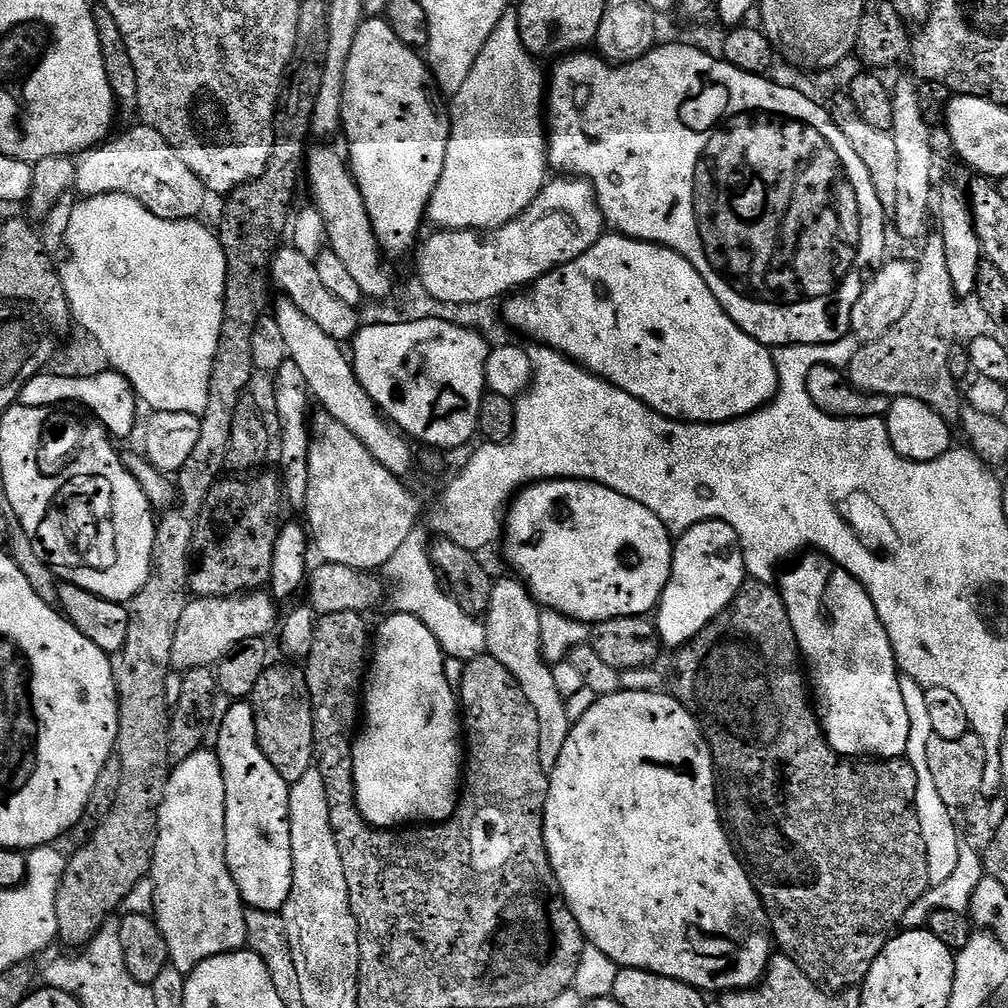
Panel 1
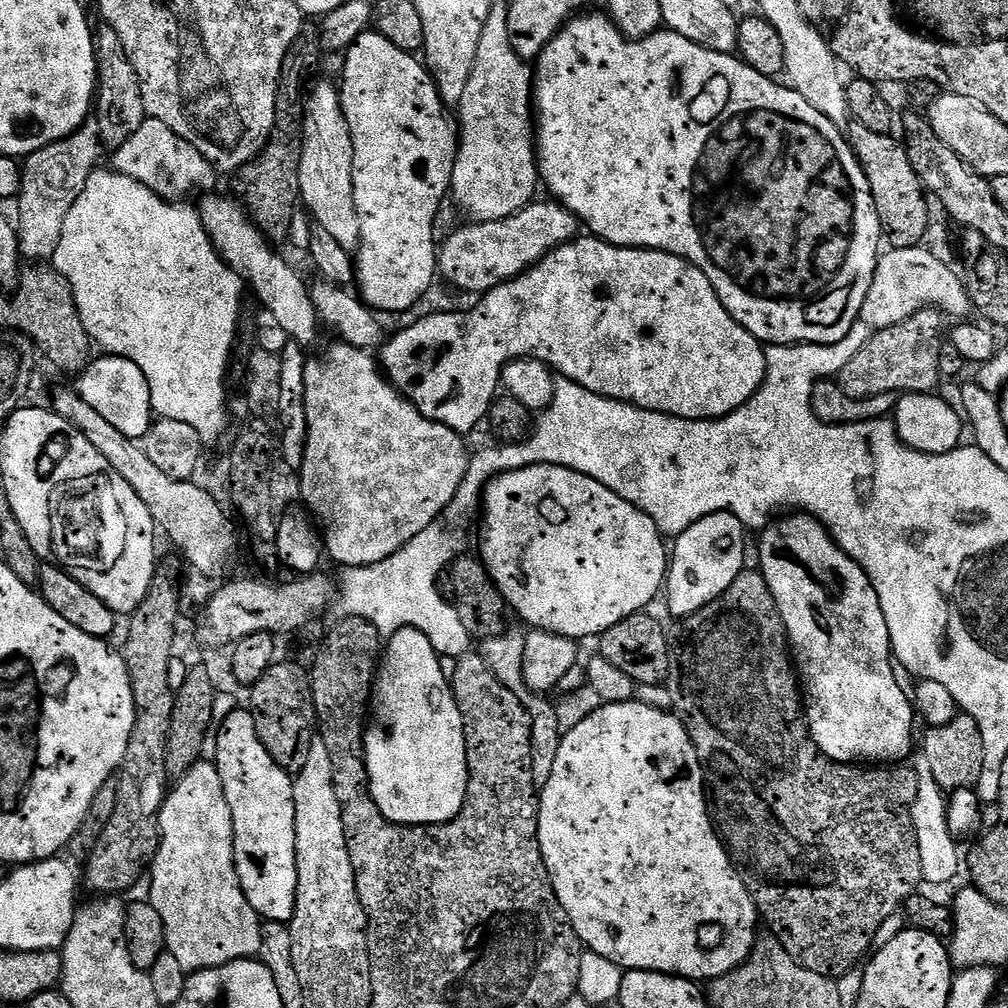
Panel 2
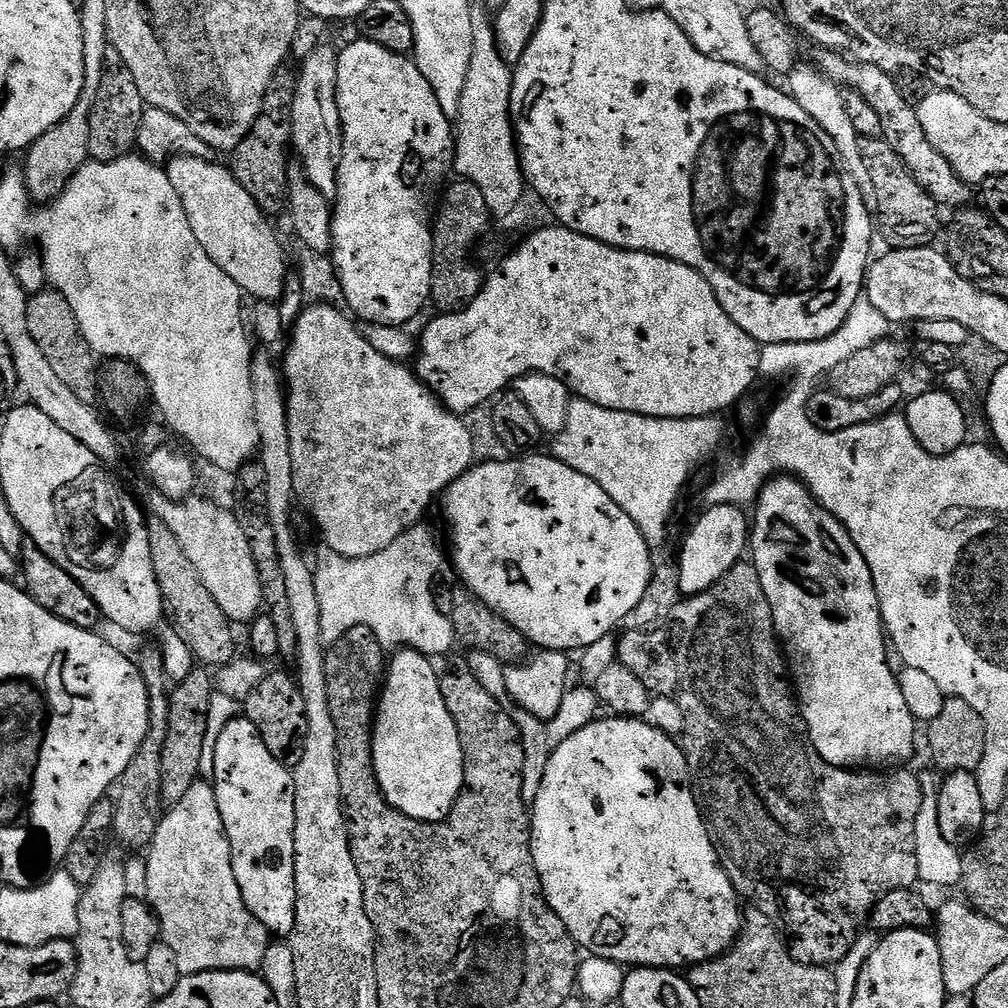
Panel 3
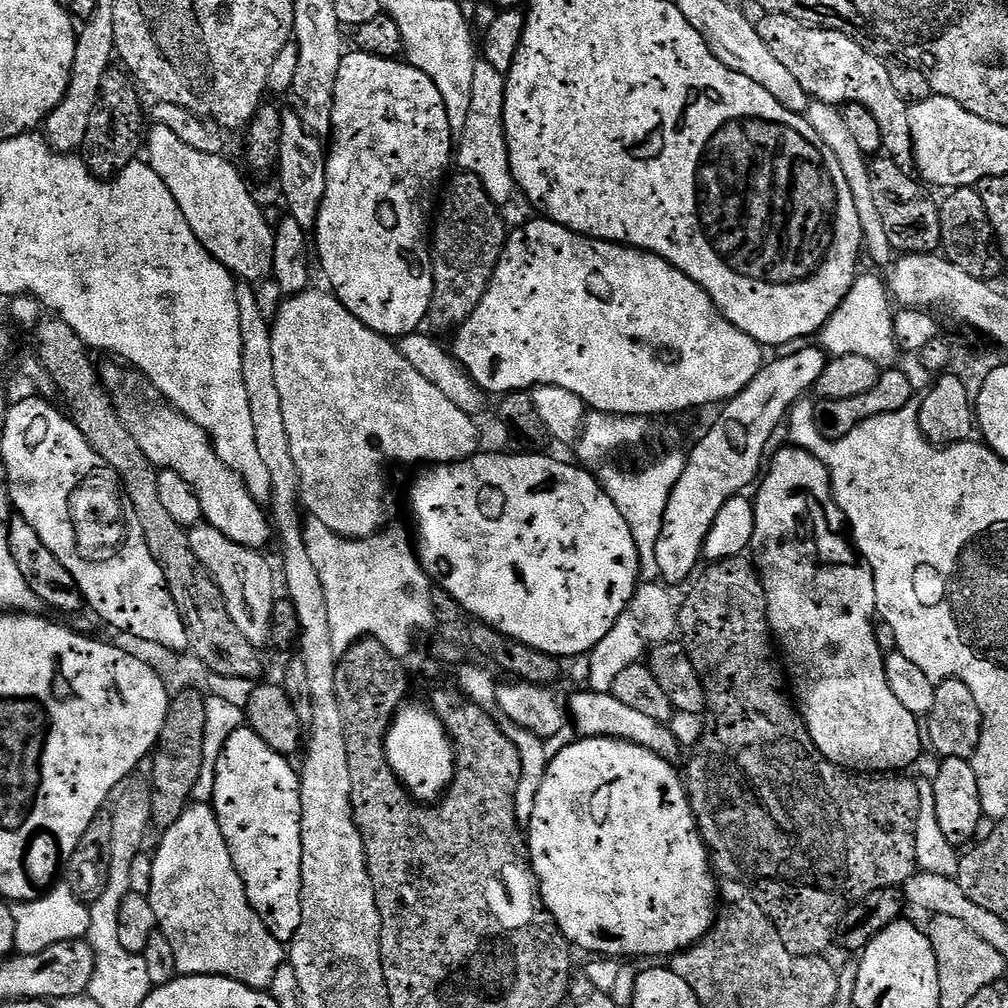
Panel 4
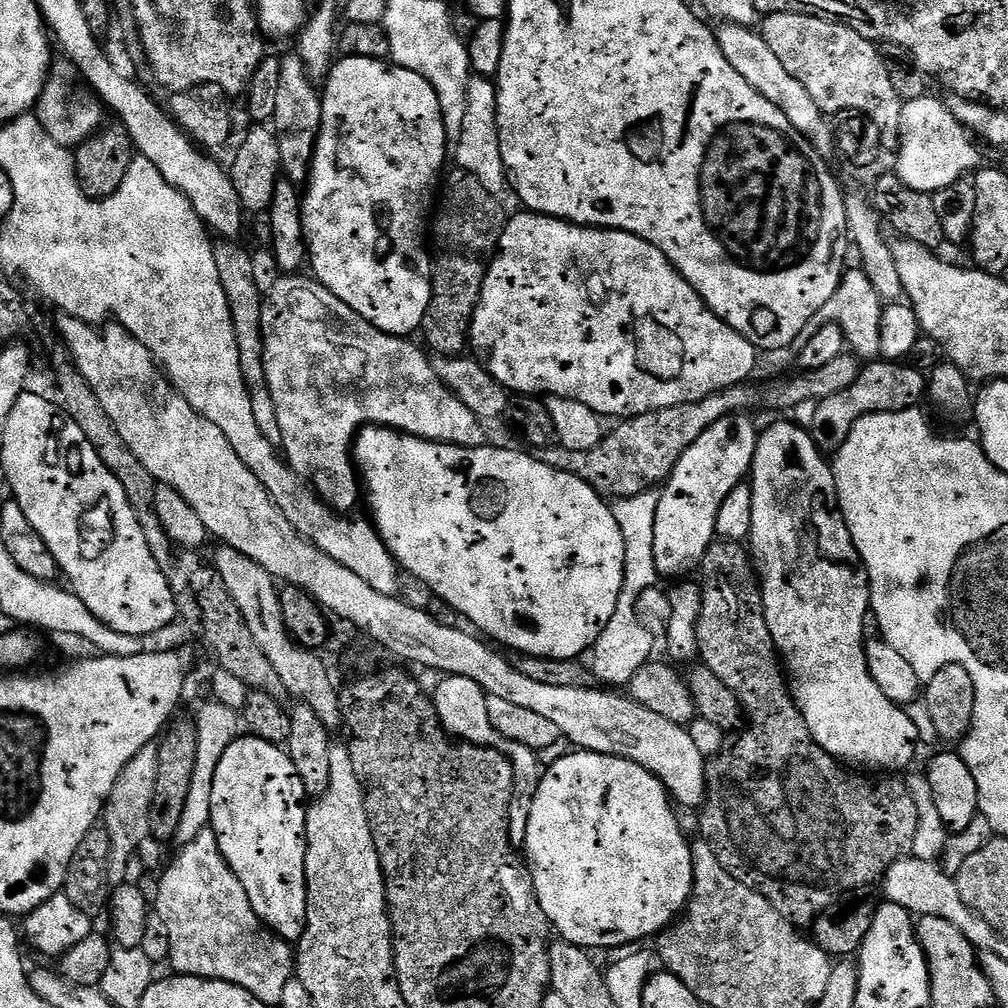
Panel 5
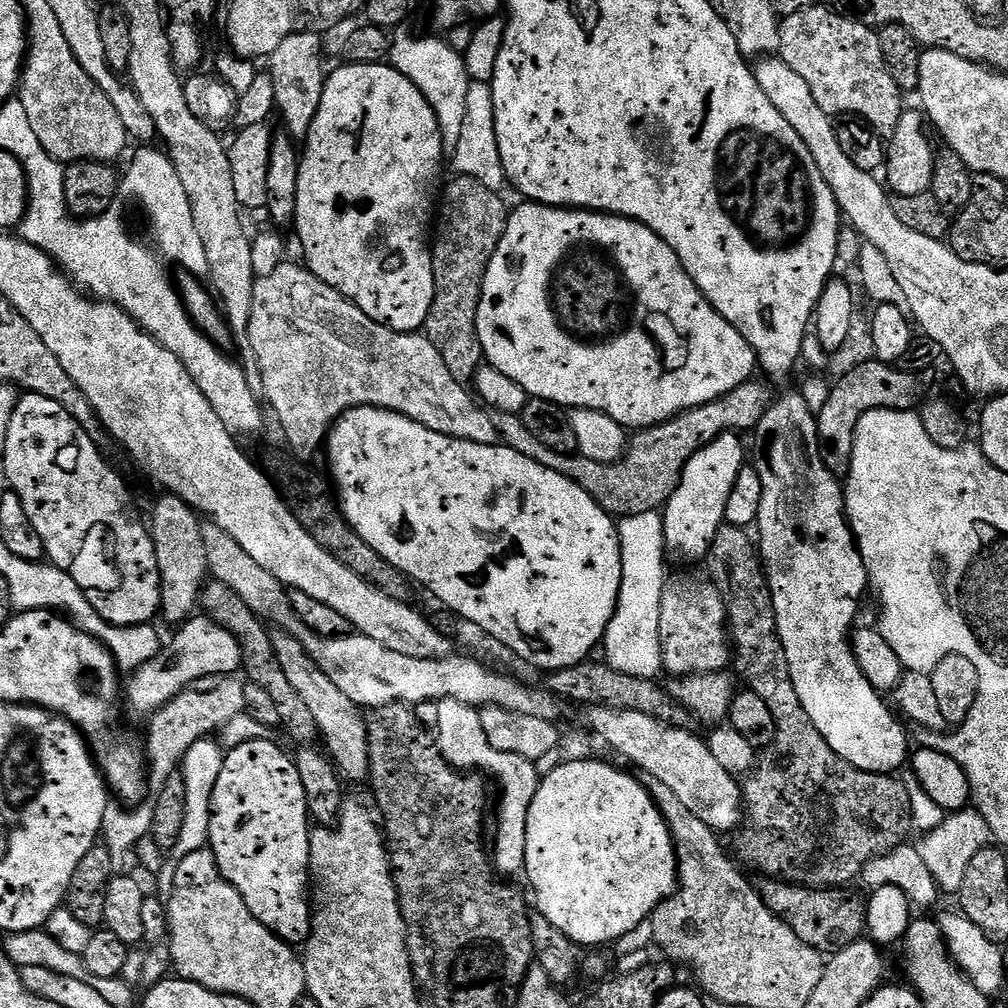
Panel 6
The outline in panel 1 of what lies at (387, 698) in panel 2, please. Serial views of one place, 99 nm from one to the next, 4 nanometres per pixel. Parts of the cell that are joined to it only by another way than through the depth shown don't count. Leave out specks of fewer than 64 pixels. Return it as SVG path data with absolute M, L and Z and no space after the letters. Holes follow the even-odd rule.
M393 611L392 616L384 620L380 633L374 636L374 651L366 668L366 679L362 685L362 727L352 746L354 758L354 782L356 783L356 801L366 822L373 828L399 829L401 826L420 826L425 822L447 820L456 811L458 797L462 791L462 712L458 707L458 696L454 684L448 681L448 672L444 669L446 657L440 649L438 638L417 618L405 612Z

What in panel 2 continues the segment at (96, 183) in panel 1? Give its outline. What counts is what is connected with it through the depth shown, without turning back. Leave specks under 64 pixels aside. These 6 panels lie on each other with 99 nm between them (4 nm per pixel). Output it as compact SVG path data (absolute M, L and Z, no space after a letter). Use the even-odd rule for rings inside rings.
M145 118L142 126L138 126L138 130L134 130L134 134L130 134L126 142L122 142L122 146L114 149L111 156L111 167L115 171L134 178L134 182L142 182L142 186L146 186L163 200L180 202L199 188L215 189L212 187L216 184L216 176L218 177L216 167L202 158L202 154L198 154L198 150L190 146L186 138L178 138L178 134L170 130L170 126L157 120Z

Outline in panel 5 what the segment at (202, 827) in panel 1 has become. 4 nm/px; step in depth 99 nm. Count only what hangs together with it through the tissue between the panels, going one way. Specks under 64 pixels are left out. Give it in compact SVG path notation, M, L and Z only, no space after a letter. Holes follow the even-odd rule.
M211 827L203 828L193 841L183 845L179 851L163 869L160 877L164 877L156 888L156 900L154 896L155 915L160 916L162 922L166 922L166 930L170 930L168 960L176 967L173 969L182 976L230 982L254 994L254 998L258 998L266 1006L279 1005L282 990L286 990L286 982L294 979L293 945L265 928L258 914L254 914L242 882L238 882L238 874L230 870L226 858L222 858L222 850L218 850L218 842Z

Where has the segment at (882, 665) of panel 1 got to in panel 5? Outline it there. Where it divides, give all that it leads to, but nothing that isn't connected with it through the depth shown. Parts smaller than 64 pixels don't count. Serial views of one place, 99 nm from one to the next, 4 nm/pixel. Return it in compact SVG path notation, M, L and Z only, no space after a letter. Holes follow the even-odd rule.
M780 420L772 424L768 429L761 431L756 438L756 453L752 459L752 471L750 473L750 487L752 490L752 535L750 537L750 555L754 561L754 567L758 573L760 590L764 593L764 613L766 614L766 626L774 638L774 646L782 661L782 667L786 673L788 690L792 694L792 700L798 706L814 742L822 746L830 755L848 766L861 764L861 769L881 768L884 774L900 774L903 768L912 764L916 756L916 743L920 740L920 728L907 716L901 705L890 702L886 694L874 682L870 674L870 666L866 662L866 633L864 619L870 610L870 597L868 594L868 571L864 563L860 561L858 550L852 541L852 535L844 521L844 512L839 508L836 498L836 479L832 473L829 457L820 451L814 442L811 431L807 427L799 428L796 424L787 424Z

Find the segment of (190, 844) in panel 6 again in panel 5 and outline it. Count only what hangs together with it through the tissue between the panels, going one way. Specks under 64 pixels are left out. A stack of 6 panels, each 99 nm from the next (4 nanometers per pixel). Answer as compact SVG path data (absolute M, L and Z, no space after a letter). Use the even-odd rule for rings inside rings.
M210 702L204 705L199 710L198 716L195 716L194 723L198 734L198 751L195 758L193 781L190 782L189 797L186 798L182 819L176 831L175 843L180 846L193 841L203 828L211 823L210 803L213 794L214 773L218 768L218 762L222 760L222 756L226 752L226 747L232 744L239 733L238 728L242 726L239 713L237 711L235 713L228 705L220 702Z

